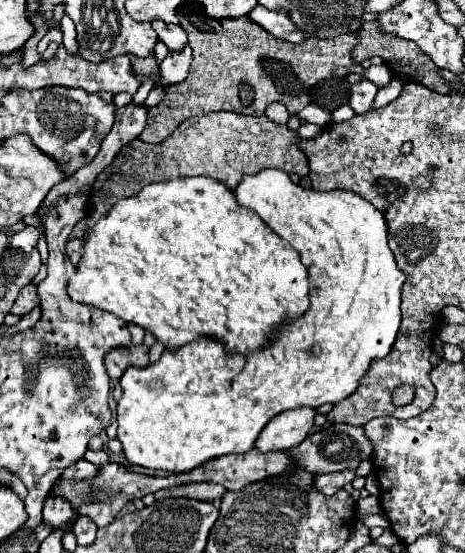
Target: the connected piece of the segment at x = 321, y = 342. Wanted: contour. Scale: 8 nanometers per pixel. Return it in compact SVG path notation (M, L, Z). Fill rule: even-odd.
M276 168L246 174L236 188L236 200L240 206L254 210L278 236L300 252L302 264L310 274L310 308L300 318L290 320L290 324L284 322L268 346L250 354L228 352L222 340L200 336L178 350L164 350L162 358L146 368L128 366L120 379L124 394L118 400L116 416L118 440L130 464L178 474L216 456L248 452L272 416L298 406L318 408L326 402L336 404L350 396L358 388L370 360L386 356L396 340L402 320L400 288L406 276L398 270L388 246L388 226L380 210L350 190L320 192L302 188L292 182L288 172Z

